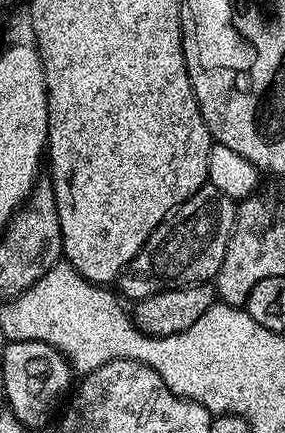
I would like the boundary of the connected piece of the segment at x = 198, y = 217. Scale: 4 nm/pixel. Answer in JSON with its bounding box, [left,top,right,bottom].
[120,182,237,302]

